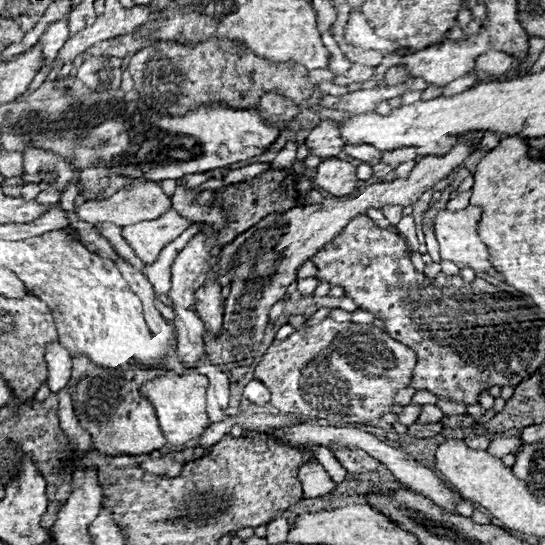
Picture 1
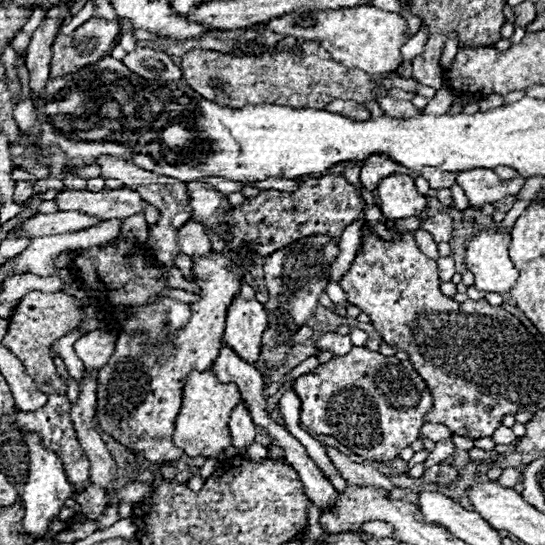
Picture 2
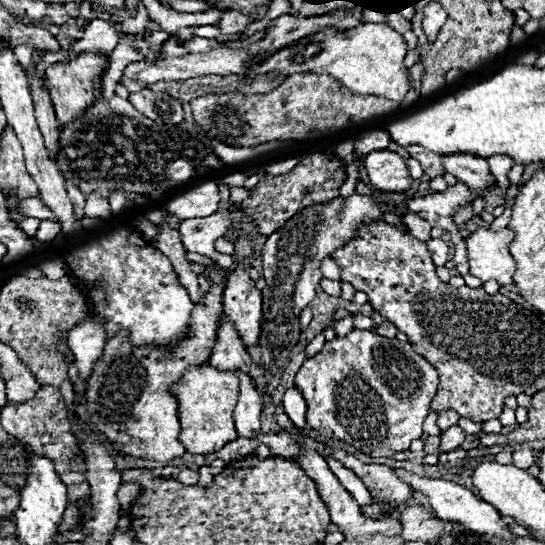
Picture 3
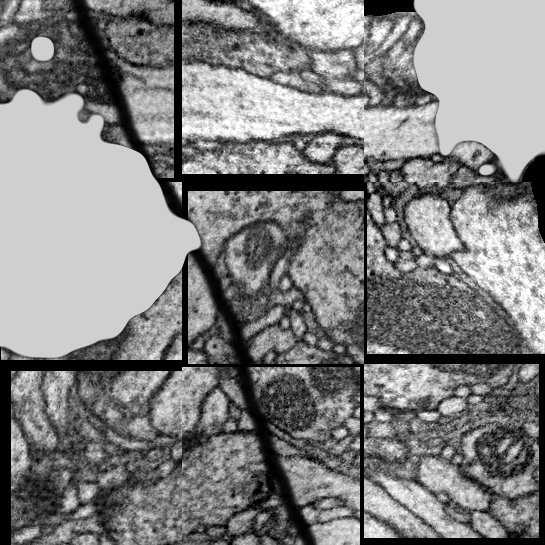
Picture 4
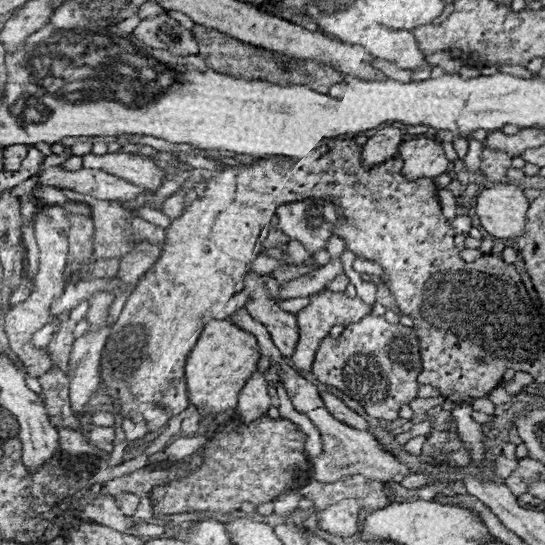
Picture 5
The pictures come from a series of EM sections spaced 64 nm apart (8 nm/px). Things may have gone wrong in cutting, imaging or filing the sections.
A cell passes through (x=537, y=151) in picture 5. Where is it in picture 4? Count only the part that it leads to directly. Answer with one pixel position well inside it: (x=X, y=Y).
(x=465, y=178)

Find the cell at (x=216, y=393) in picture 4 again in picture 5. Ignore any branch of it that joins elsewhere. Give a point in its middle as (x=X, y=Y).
(x=254, y=401)

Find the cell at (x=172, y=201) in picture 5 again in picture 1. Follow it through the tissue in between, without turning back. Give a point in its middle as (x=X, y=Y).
(x=146, y=239)

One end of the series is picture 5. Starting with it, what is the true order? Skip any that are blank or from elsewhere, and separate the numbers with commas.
5, 4, 2, 3, 1

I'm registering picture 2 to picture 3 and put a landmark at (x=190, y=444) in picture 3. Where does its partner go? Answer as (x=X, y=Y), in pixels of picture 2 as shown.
(x=185, y=447)

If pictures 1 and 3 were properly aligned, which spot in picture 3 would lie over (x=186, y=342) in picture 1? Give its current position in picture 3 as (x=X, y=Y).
(x=218, y=341)

